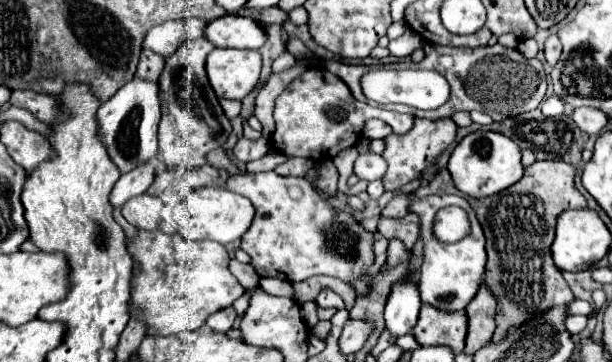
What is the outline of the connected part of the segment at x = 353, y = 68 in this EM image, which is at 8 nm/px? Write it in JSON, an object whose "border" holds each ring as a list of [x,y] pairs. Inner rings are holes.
{"border":[[[329,59],[329,61],[325,61],[325,67],[327,67],[327,71],[337,73],[337,75],[351,87],[351,93],[355,93],[355,99],[365,101],[365,97],[363,97],[363,93],[361,93],[361,85],[359,85],[361,75],[363,75],[365,71],[369,71],[365,65],[347,65],[347,63]]]}

